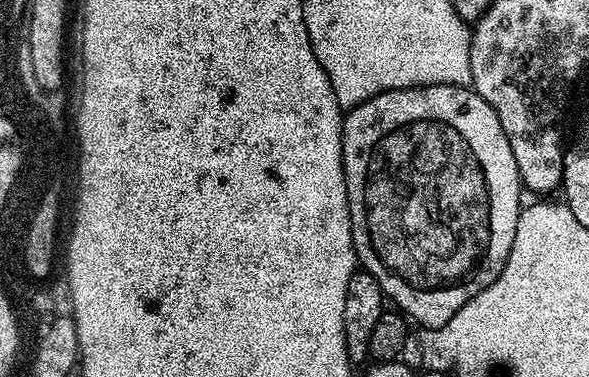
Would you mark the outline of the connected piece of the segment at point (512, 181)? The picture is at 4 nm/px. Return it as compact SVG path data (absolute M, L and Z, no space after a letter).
M414 86L411 90L383 92L344 115L341 124L341 155L345 165L345 183L357 261L367 273L375 276L386 299L392 305L394 302L397 305L394 307L414 323L417 321L418 327L432 328L447 324L447 320L451 320L451 316L455 316L455 312L459 312L459 308L463 308L467 300L486 290L503 272L507 256L511 252L511 244L515 240L517 218L523 209L523 183L515 164L515 156L511 152L511 144L503 132L503 124L499 124L499 116L476 90L468 86Z

